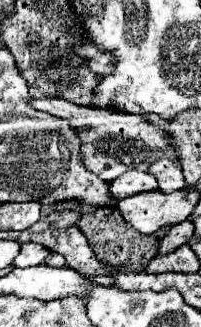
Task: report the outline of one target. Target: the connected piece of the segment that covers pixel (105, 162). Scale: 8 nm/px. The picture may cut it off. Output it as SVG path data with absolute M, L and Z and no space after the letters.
M57 98L31 102L37 106L37 110L59 116L61 120L67 120L73 128L77 128L77 134L81 138L81 162L101 180L111 182L127 170L145 170L155 174L163 192L175 192L185 186L179 160L175 158L175 150L171 150L171 142L165 138L167 134L151 126L143 116L103 108L83 108Z

